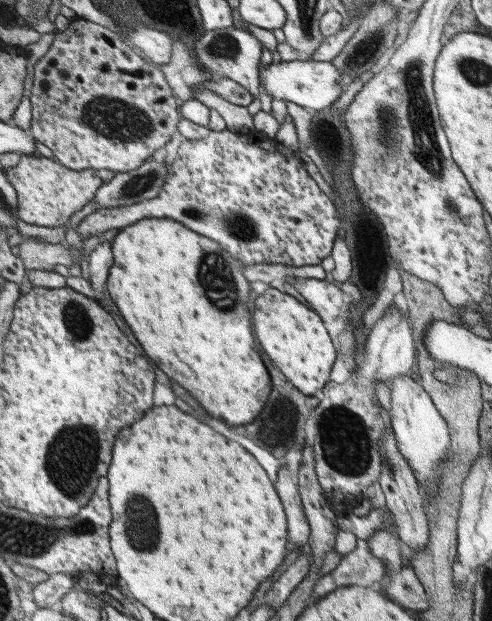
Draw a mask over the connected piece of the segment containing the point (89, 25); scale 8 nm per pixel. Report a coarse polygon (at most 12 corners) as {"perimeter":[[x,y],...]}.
{"perimeter":[[76,17],[34,65],[32,136],[75,171],[178,133],[159,65]]}

